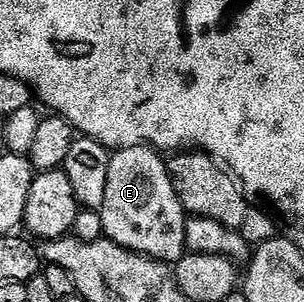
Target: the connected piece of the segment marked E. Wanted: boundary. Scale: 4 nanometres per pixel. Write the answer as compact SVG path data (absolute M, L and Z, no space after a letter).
M148 144L128 146L113 154L111 172L107 174L107 196L103 200L99 213L105 229L104 237L110 242L117 242L128 250L134 250L137 254L146 254L149 258L156 258L166 264L175 264L187 253L186 208L177 194L173 176L169 172L168 161L163 157L162 151Z

